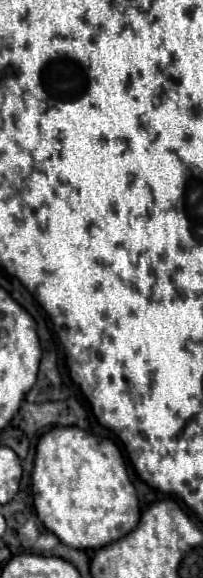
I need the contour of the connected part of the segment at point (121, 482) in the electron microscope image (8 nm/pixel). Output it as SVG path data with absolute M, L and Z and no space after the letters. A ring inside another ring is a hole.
M52 428L36 446L34 472L32 472L32 500L40 522L54 532L60 542L76 550L98 550L124 538L140 520L138 496L128 480L126 466L118 446L108 438L98 438L80 428Z

